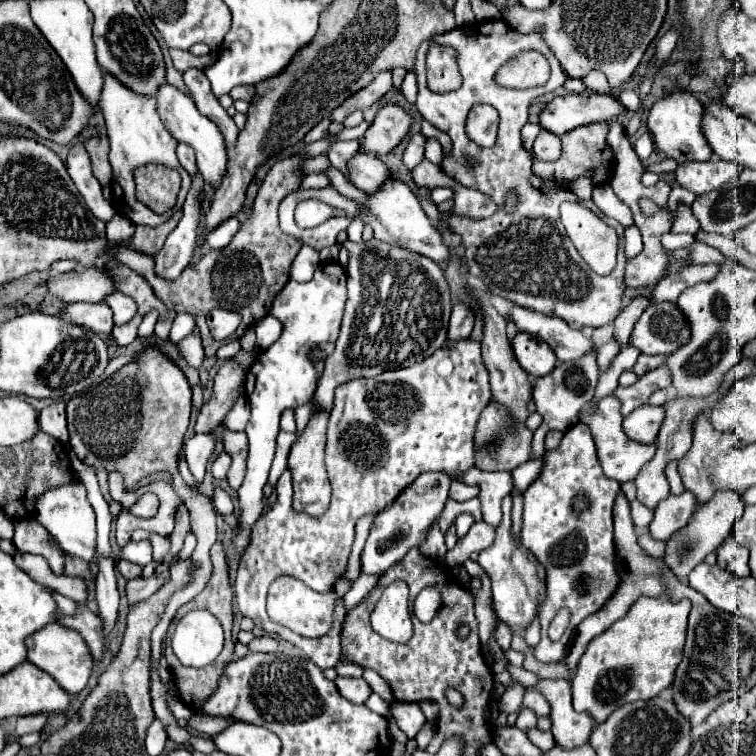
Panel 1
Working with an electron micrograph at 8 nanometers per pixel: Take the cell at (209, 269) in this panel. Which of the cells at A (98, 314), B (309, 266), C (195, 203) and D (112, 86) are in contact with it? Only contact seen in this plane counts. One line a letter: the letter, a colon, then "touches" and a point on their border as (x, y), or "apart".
A: apart
B: touches (293, 260)
C: touches (165, 277)
D: touches (126, 218)

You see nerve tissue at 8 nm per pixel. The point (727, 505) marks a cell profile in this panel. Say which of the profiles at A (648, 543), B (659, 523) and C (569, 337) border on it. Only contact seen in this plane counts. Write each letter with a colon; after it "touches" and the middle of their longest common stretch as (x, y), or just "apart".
A: touches (664, 549)
B: touches (683, 526)
C: apart

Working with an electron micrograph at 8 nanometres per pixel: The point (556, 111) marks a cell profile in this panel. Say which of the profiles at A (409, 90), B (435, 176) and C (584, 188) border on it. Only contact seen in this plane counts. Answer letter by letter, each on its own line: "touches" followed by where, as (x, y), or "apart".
A: apart
B: apart
C: apart

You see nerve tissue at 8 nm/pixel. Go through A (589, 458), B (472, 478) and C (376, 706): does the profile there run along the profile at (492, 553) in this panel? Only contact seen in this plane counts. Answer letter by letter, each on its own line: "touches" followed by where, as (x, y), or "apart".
A: touches (528, 552)
B: touches (501, 510)
C: apart

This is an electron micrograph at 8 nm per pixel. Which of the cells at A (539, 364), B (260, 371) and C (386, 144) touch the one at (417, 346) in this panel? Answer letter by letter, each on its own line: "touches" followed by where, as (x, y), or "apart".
A: apart
B: touches (344, 304)
C: apart

